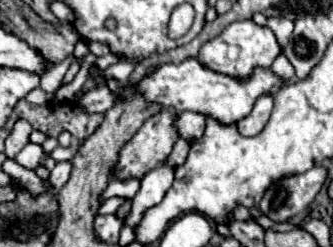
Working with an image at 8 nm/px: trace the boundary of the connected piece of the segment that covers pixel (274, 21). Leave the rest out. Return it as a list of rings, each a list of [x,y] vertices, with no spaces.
[[[269,18],[267,28],[275,34],[279,46],[285,48],[287,42],[289,42],[289,36],[291,36],[291,32],[293,32],[293,22],[287,20],[287,18]]]

